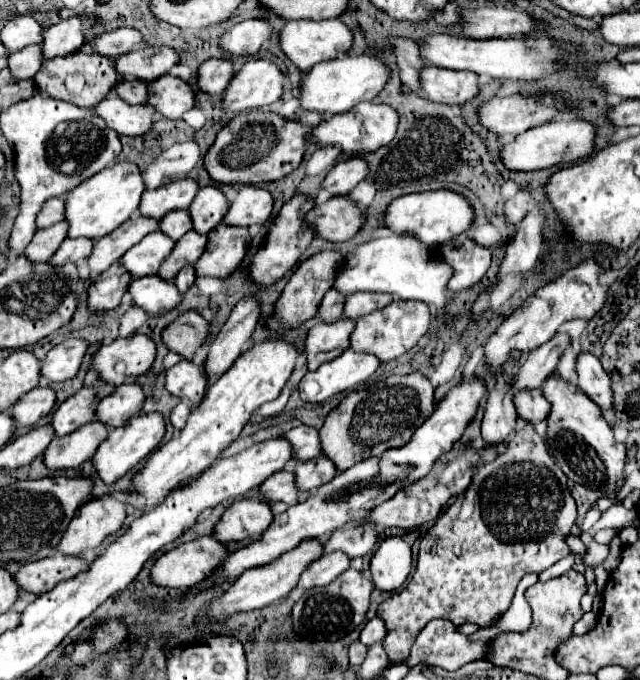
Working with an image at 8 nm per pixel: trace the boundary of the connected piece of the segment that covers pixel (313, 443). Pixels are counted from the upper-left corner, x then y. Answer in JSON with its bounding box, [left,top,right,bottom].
[285,425,321,459]

